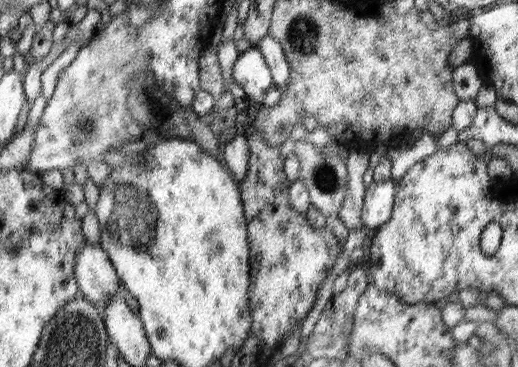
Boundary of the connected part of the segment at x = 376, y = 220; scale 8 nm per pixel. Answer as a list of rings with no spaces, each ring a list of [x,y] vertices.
[[[393,180],[370,183],[368,189],[365,189],[362,213],[360,213],[362,224],[367,229],[377,229],[386,225],[395,210],[395,198]]]

